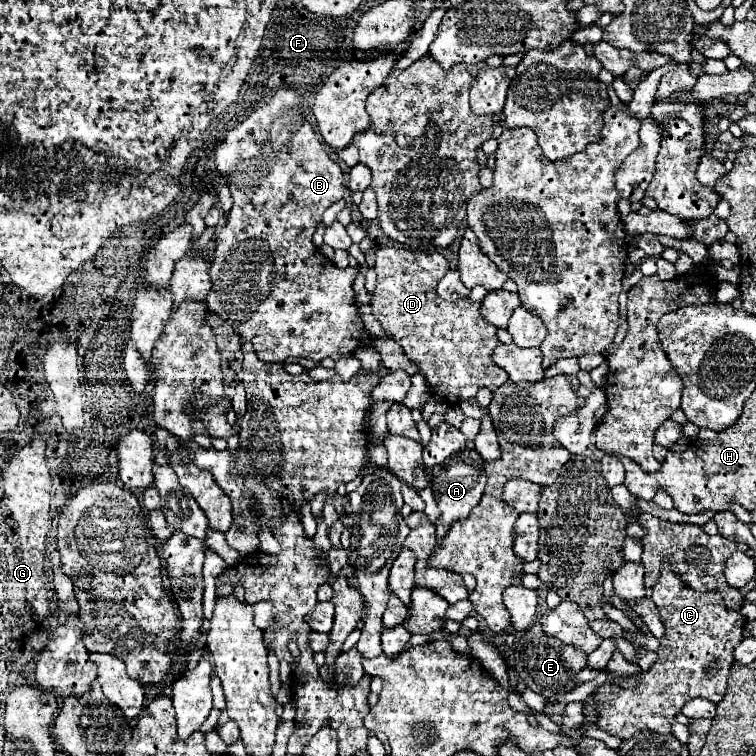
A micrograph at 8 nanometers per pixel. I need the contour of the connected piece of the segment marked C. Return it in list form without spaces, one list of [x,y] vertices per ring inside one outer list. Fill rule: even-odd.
[[[664,563],[662,577],[652,591],[652,601],[660,609],[660,619],[666,627],[656,651],[656,661],[646,673],[638,675],[640,681],[634,689],[616,685],[612,681],[614,673],[608,673],[608,681],[596,689],[594,697],[594,705],[598,709],[596,725],[618,739],[630,739],[642,729],[662,735],[672,733],[672,723],[688,699],[704,697],[714,703],[722,701],[728,679],[728,673],[724,671],[734,663],[732,653],[742,641],[742,629],[746,625],[746,619],[738,611],[730,611],[722,605],[720,593],[688,589],[678,577],[674,577],[668,563]]]

